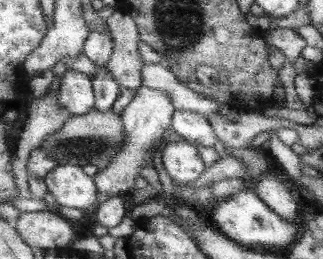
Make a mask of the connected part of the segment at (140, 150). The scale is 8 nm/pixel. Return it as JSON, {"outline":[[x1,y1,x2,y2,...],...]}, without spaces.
{"outline":[[145,85,137,90,136,97,128,104,121,114,122,123,125,126,125,146,111,159,111,162,103,170,95,175,98,188,96,201,83,212,82,223,88,225,94,215,97,215,100,205,113,197,122,197,124,193,133,191,136,179,142,176,143,169,149,163,151,149,158,145,164,137,166,129,172,125,173,115,176,113,171,97,161,89,152,89]]}

